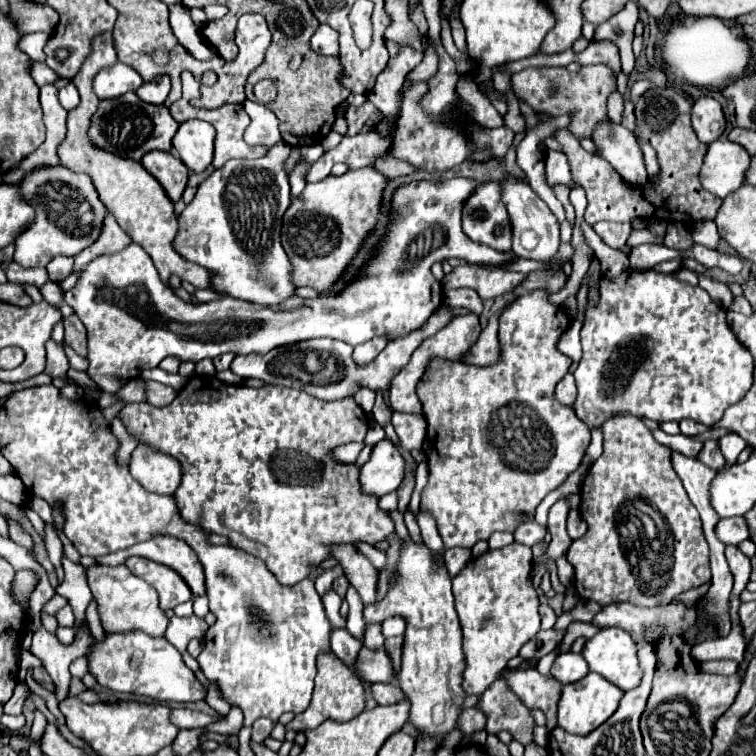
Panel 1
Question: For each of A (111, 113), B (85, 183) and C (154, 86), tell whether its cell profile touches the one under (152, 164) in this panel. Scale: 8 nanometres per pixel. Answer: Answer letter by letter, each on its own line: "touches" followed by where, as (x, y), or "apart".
A: touches (153, 150)
B: apart
C: apart

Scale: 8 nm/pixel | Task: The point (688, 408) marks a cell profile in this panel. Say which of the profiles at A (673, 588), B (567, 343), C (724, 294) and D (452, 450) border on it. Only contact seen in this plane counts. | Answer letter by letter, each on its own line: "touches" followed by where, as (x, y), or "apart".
A: touches (618, 413)
B: touches (580, 343)
C: touches (712, 297)
D: touches (580, 418)

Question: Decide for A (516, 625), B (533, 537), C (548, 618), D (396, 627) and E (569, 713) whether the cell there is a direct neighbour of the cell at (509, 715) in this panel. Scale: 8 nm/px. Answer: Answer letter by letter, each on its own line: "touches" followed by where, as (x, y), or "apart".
A: touches (489, 685)
B: apart
C: apart
D: apart
E: apart

